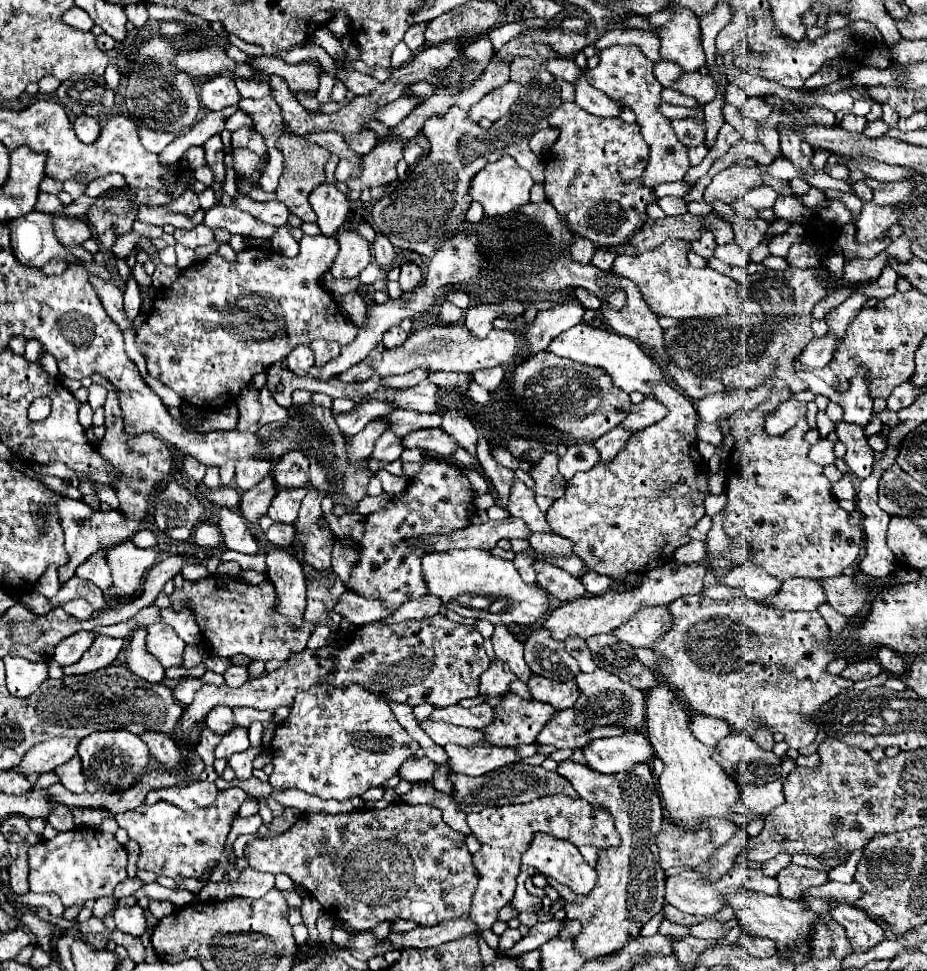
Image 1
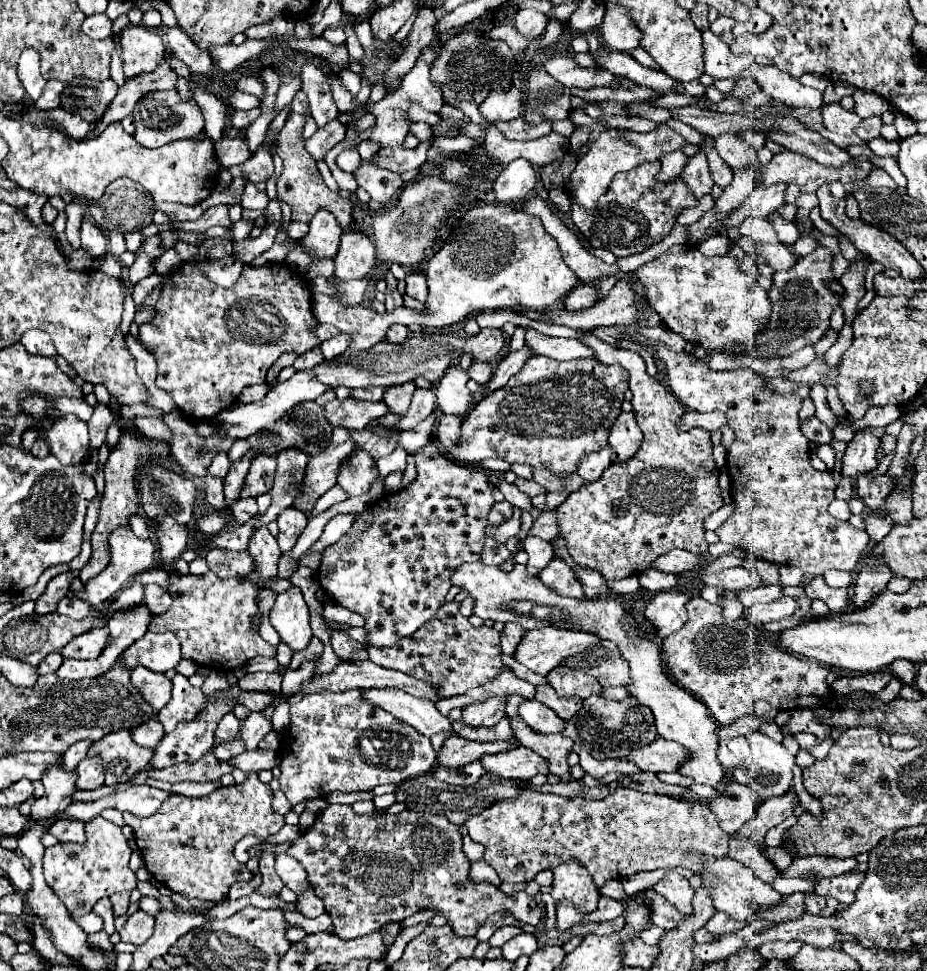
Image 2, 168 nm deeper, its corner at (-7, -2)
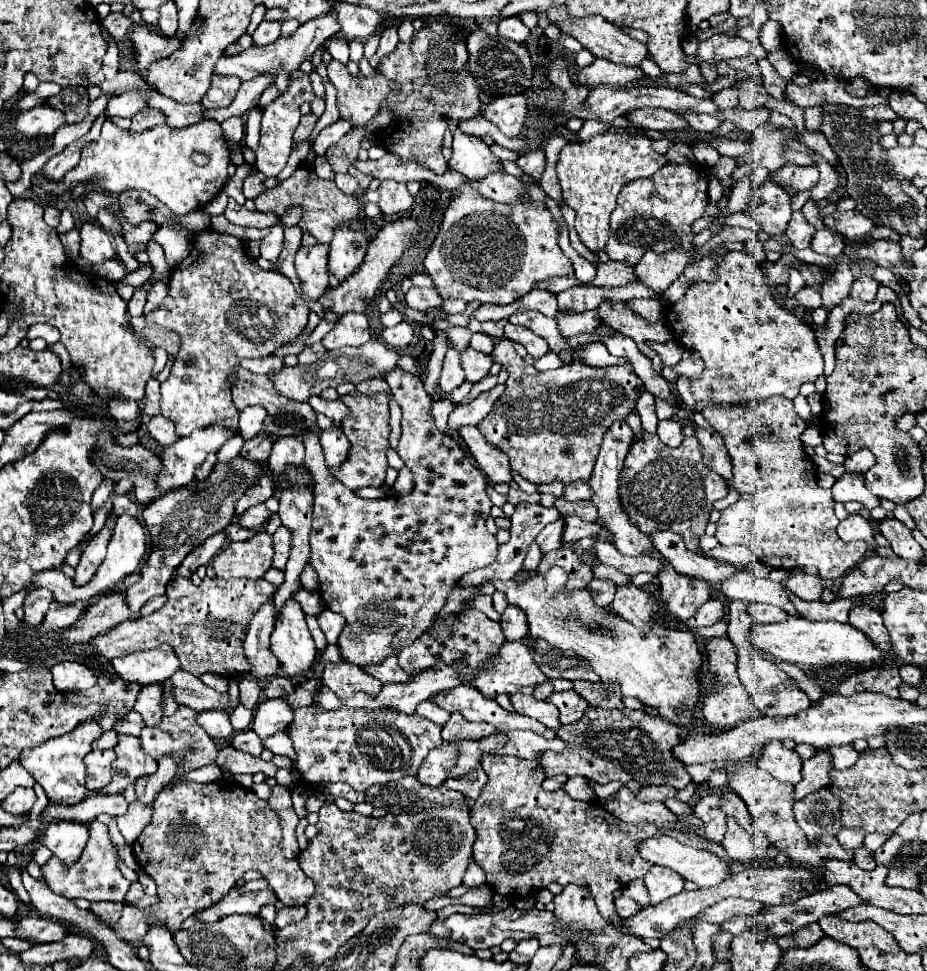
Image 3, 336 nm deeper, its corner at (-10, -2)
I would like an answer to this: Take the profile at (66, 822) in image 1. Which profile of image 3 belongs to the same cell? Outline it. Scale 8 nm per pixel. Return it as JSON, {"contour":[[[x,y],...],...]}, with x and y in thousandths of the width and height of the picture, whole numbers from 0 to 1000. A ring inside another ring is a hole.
{"contour":[[[58,846],[50,852],[45,868],[56,876],[67,891],[76,893],[84,887],[95,866],[95,854],[82,846]]]}

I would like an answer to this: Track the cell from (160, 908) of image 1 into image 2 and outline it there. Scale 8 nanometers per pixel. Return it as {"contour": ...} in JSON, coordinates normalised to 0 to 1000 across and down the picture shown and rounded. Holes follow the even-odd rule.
{"contour":[[[154,924],[154,926],[152,926],[152,936],[154,936],[156,940],[163,940],[163,942],[169,942],[169,940],[176,938],[174,930],[172,930],[167,924]]]}

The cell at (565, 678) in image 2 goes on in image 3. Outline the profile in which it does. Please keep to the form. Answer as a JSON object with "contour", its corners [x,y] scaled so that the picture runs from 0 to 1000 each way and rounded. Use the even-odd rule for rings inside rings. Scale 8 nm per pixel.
{"contour":[[[619,701],[619,712],[626,714],[641,728],[649,728],[649,730],[673,730],[671,714],[667,710],[667,703]]]}

